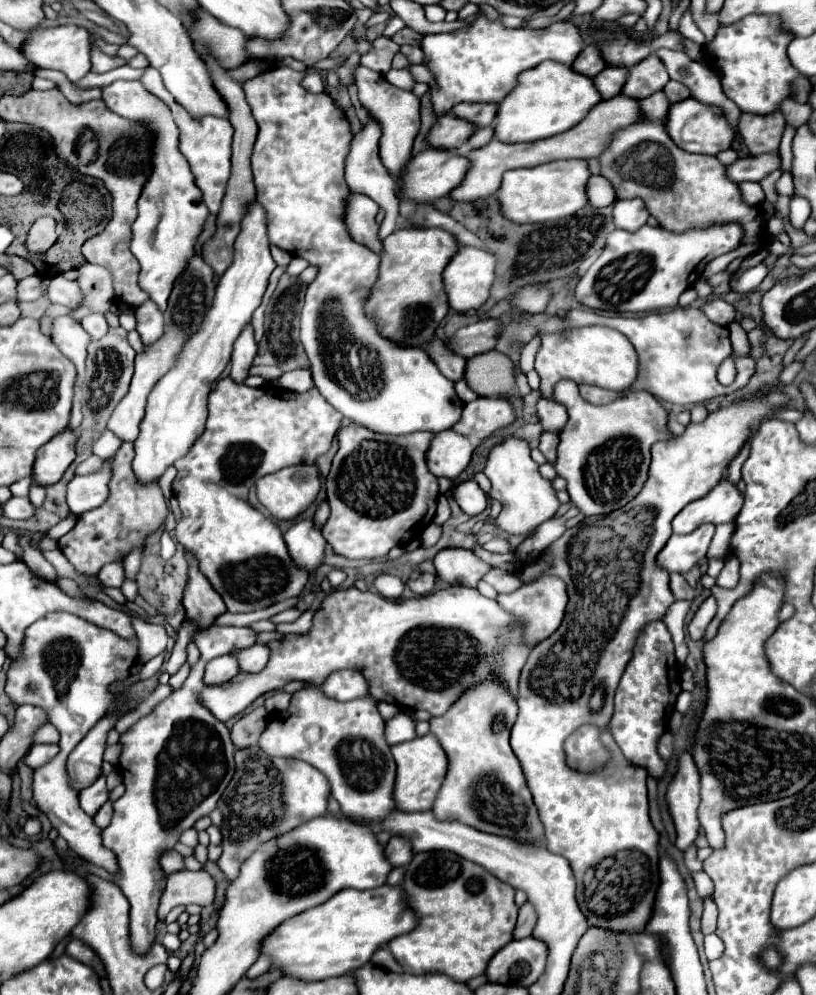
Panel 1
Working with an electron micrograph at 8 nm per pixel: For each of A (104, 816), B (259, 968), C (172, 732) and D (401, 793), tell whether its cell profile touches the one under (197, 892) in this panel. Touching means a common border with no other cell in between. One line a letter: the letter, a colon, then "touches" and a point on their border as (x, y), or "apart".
A: apart
B: apart
C: touches (160, 898)
D: apart

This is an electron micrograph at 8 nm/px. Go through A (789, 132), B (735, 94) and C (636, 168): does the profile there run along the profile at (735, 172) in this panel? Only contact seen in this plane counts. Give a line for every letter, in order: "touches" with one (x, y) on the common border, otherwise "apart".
A: touches (780, 159)
B: apart
C: touches (728, 176)

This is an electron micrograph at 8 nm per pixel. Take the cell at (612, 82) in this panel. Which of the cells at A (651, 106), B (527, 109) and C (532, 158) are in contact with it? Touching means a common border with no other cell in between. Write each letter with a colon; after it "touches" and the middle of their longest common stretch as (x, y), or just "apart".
A: apart
B: touches (597, 89)
C: touches (612, 97)

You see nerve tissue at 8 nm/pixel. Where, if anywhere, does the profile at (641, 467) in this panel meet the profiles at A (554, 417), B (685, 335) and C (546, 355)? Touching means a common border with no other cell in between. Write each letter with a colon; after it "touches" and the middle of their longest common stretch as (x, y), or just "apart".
A: touches (566, 412)
B: touches (617, 398)
C: touches (561, 380)

